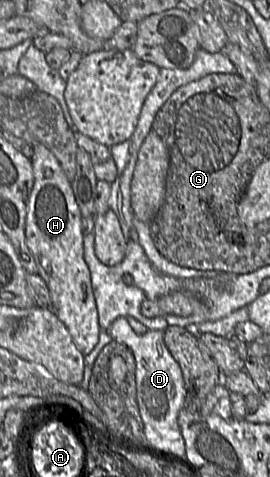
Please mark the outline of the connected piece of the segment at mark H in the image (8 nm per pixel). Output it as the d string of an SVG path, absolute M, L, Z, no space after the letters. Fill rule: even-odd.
M42 144L33 145L30 159L34 185L29 195L25 223L26 245L31 251L39 276L51 297L51 310L69 331L77 349L87 356L100 335L98 312L91 276L84 260L82 215L71 183L56 157Z

